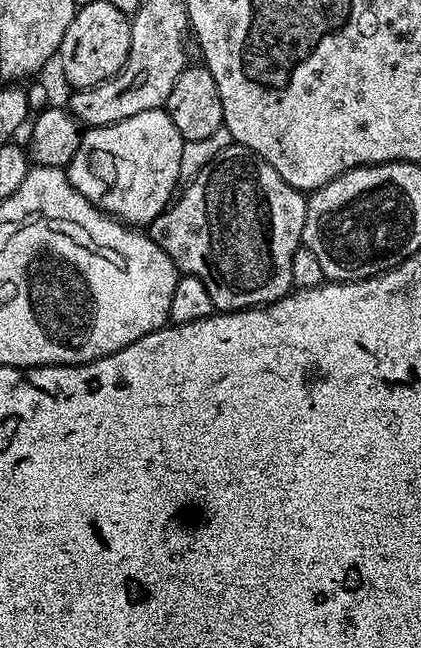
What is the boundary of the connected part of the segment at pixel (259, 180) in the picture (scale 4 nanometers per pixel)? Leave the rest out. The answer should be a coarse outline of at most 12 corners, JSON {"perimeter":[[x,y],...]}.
{"perimeter":[[238,143],[146,232],[216,312],[293,291],[305,193]]}

